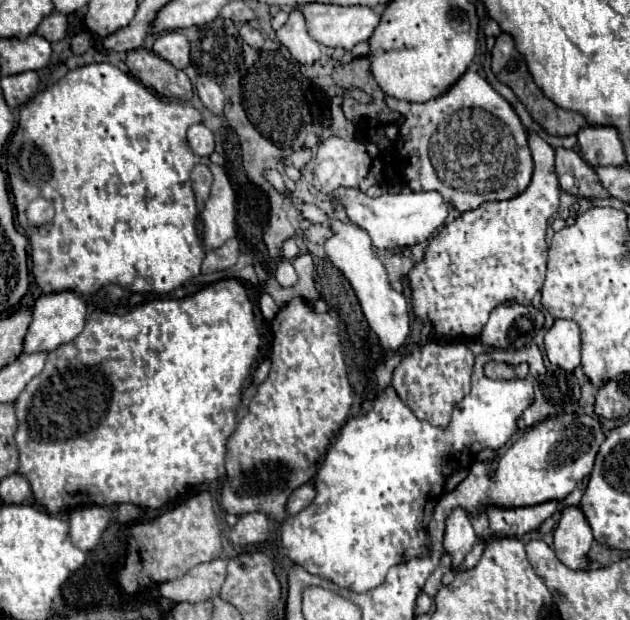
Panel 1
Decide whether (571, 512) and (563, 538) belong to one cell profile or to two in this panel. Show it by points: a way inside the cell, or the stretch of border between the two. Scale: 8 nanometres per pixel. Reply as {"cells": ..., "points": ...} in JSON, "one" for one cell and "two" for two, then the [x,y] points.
{"cells":"one","points":[[566,538]]}

